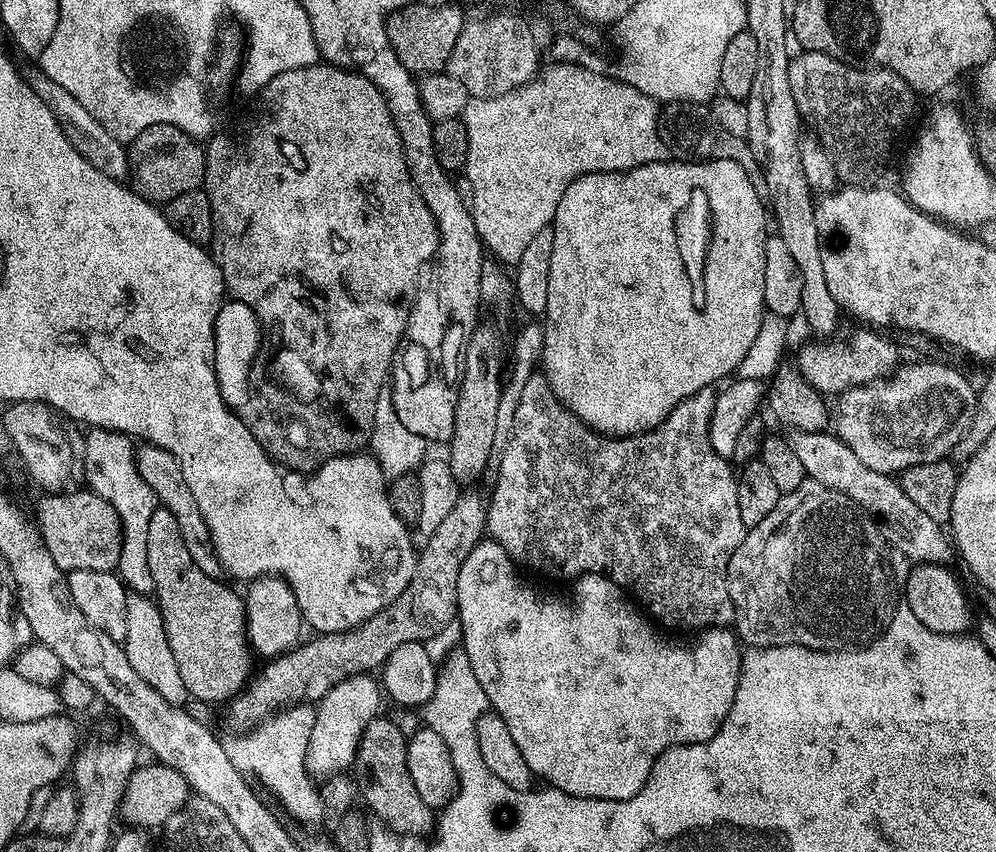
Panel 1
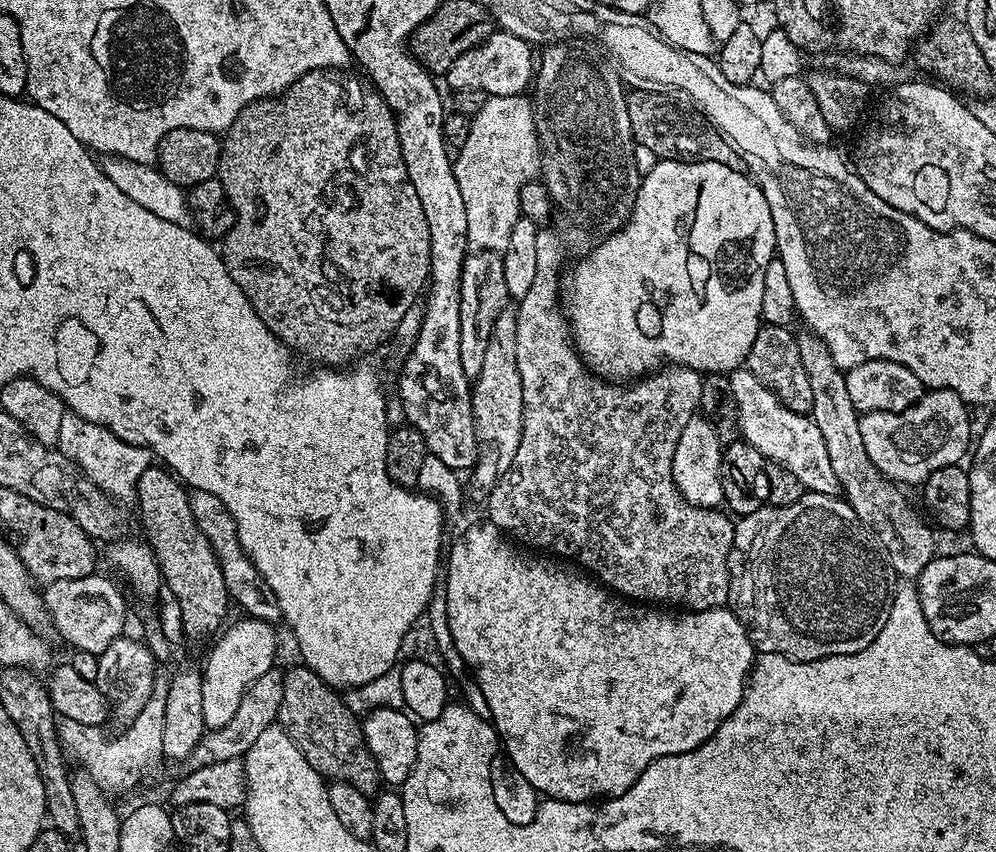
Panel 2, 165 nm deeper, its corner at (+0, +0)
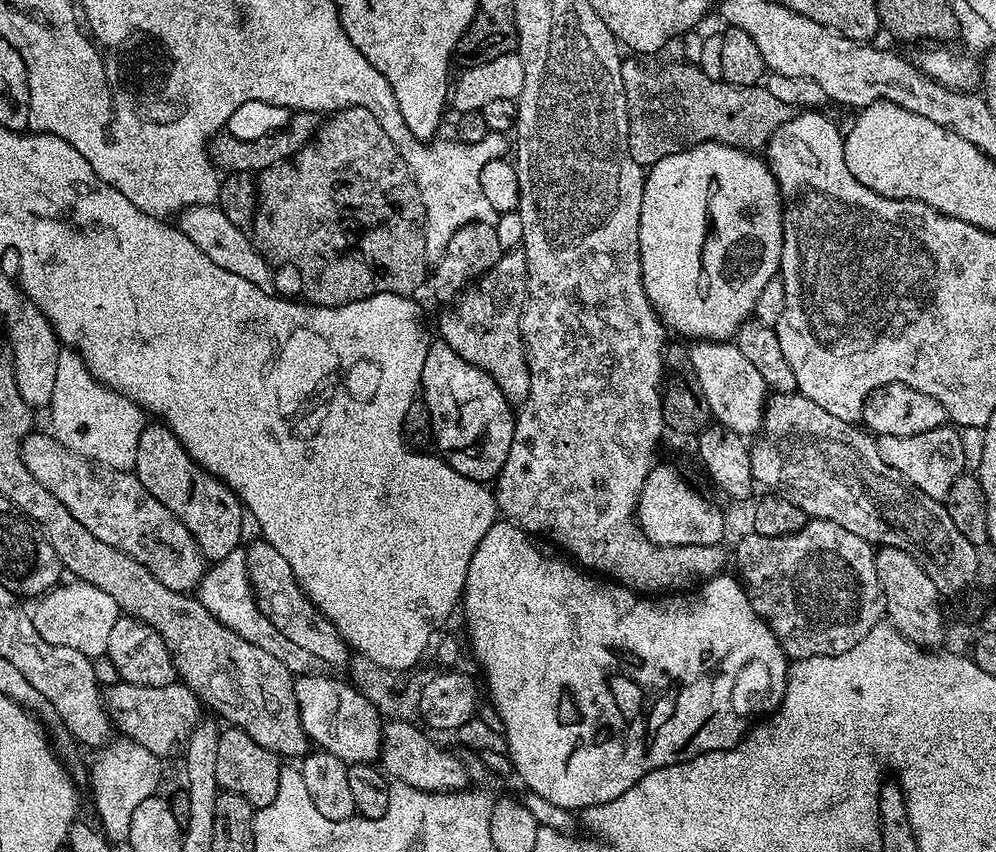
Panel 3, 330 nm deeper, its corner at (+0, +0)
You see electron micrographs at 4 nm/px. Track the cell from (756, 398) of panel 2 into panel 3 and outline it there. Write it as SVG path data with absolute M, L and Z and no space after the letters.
M696 342L691 345L692 365L698 374L709 413L715 423L734 430L739 436L752 438L763 429L764 410L770 389L762 374L752 365L734 342Z

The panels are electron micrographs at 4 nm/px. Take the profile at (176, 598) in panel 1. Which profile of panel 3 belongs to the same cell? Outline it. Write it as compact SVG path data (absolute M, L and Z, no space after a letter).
M162 422L145 423L142 438L138 438L138 458L134 475L183 522L200 547L205 561L215 562L226 558L235 548L241 547L240 535L244 532L246 509L224 483L212 476L178 442L178 438Z

